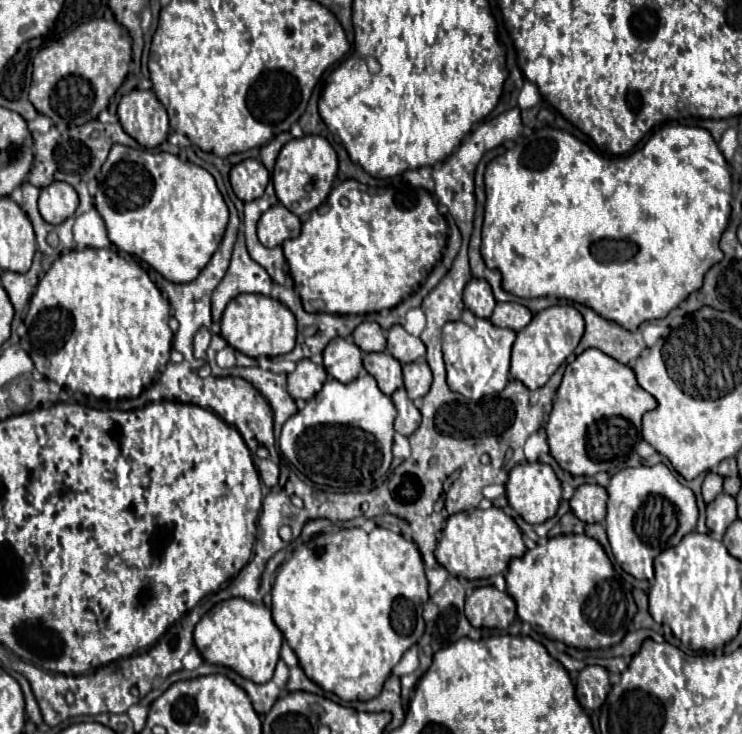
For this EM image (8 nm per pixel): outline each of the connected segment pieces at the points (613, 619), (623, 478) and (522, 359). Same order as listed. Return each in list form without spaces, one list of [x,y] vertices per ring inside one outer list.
[[[559,535],[547,539],[545,545],[537,545],[523,557],[511,561],[505,581],[507,593],[517,603],[517,615],[521,621],[529,623],[535,631],[545,633],[555,641],[565,641],[569,647],[577,649],[603,649],[619,643],[637,611],[635,603],[623,595],[621,579],[615,573],[605,549],[589,535]]]
[[[663,463],[653,467],[629,467],[611,477],[607,487],[607,537],[613,555],[623,571],[635,579],[653,579],[653,559],[673,545],[697,525],[697,503],[693,491],[679,483],[671,469]]]
[[[557,305],[539,311],[531,323],[517,333],[511,353],[511,377],[525,383],[529,389],[543,387],[549,377],[557,371],[557,367],[575,351],[577,343],[581,341],[585,329],[585,321],[575,307]]]

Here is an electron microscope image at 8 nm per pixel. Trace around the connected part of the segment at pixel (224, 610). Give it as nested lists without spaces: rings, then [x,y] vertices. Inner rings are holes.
[[[241,597],[217,603],[201,617],[195,627],[195,647],[205,661],[231,667],[253,683],[267,683],[273,677],[275,665],[279,661],[281,641],[283,635],[271,619],[271,609],[263,603],[251,603]]]

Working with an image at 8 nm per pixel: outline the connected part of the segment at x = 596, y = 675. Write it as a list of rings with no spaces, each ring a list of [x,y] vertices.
[[[589,665],[579,673],[577,697],[585,709],[597,709],[607,699],[611,689],[609,671],[601,665]]]

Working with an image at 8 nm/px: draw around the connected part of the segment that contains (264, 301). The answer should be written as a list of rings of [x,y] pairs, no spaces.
[[[239,295],[231,299],[223,311],[221,337],[237,351],[249,357],[279,357],[295,347],[297,321],[295,315],[277,299],[265,295]]]

